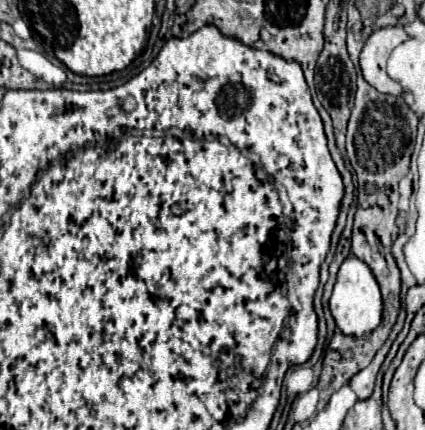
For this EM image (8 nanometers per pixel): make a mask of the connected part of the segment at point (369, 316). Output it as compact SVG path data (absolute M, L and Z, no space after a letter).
M346 257L342 261L334 291L330 297L330 311L336 319L338 329L352 337L362 337L364 333L372 333L372 329L376 329L376 325L380 325L380 317L382 317L380 287L376 283L370 267L364 261L360 261L358 257Z

